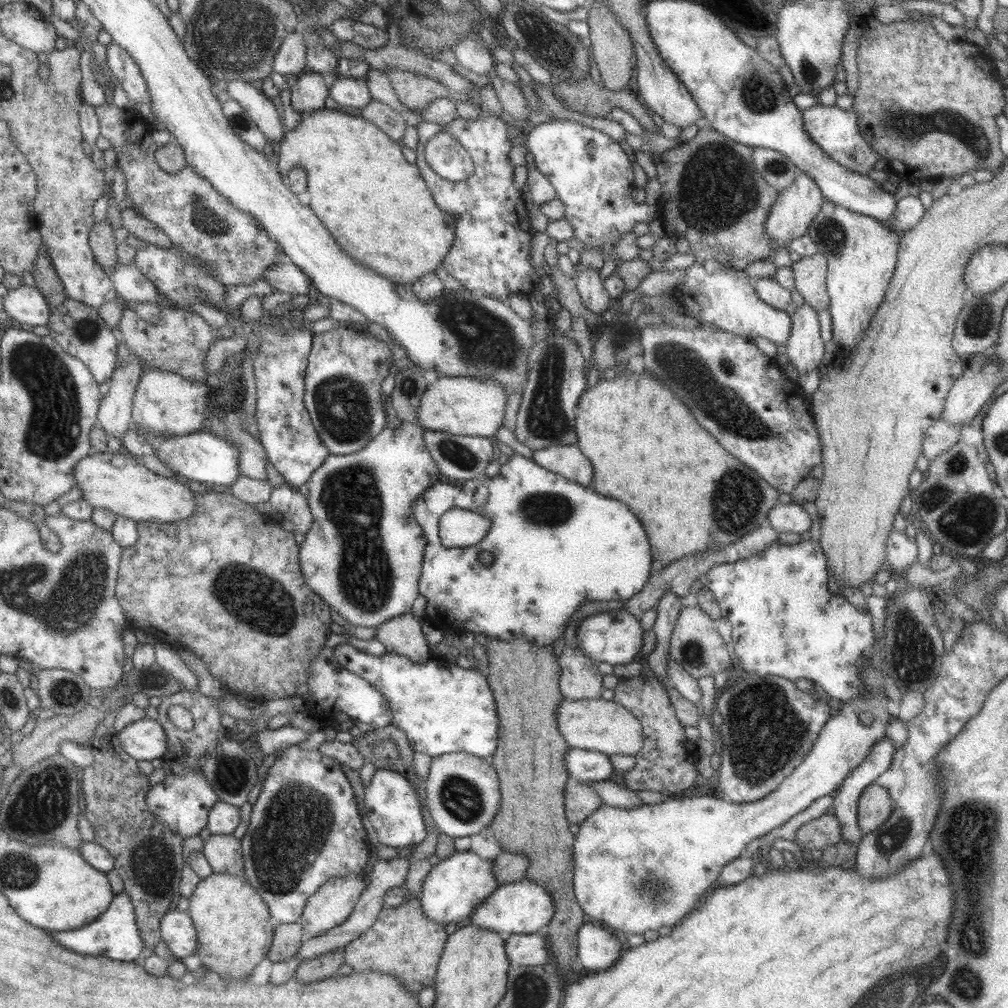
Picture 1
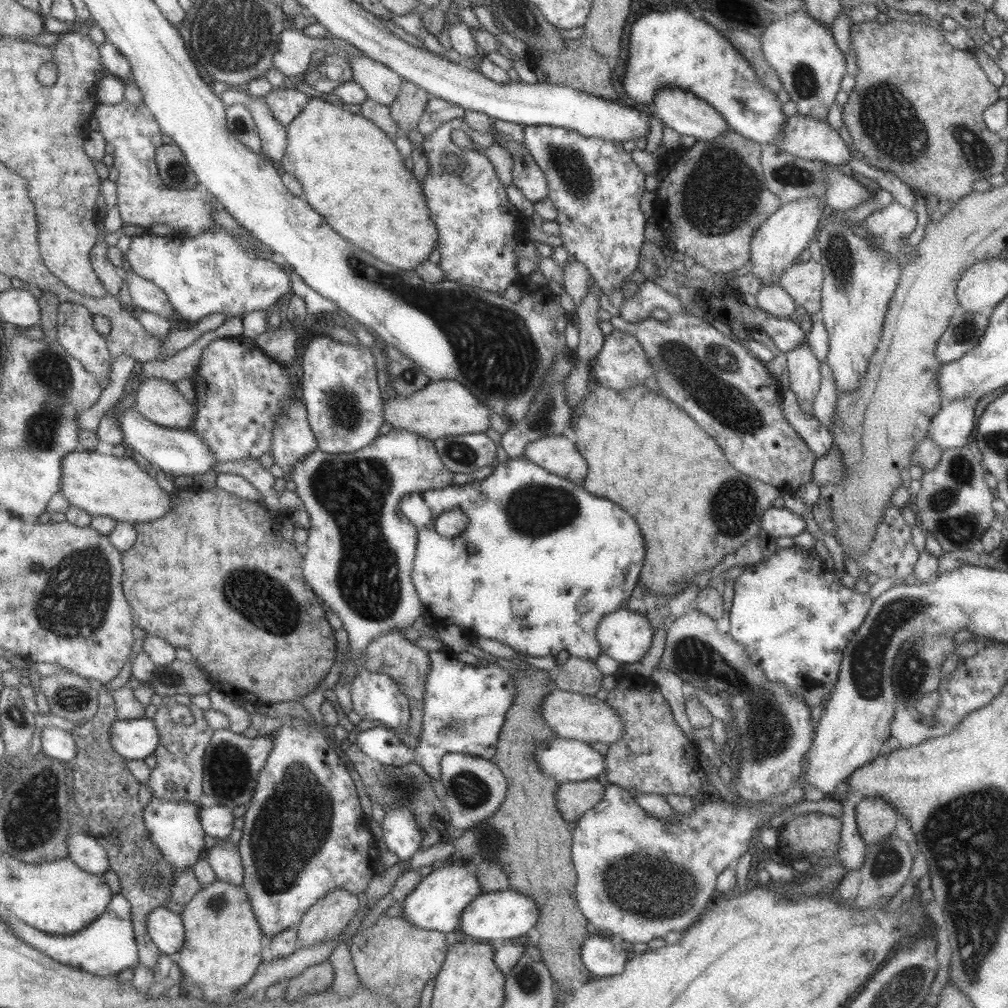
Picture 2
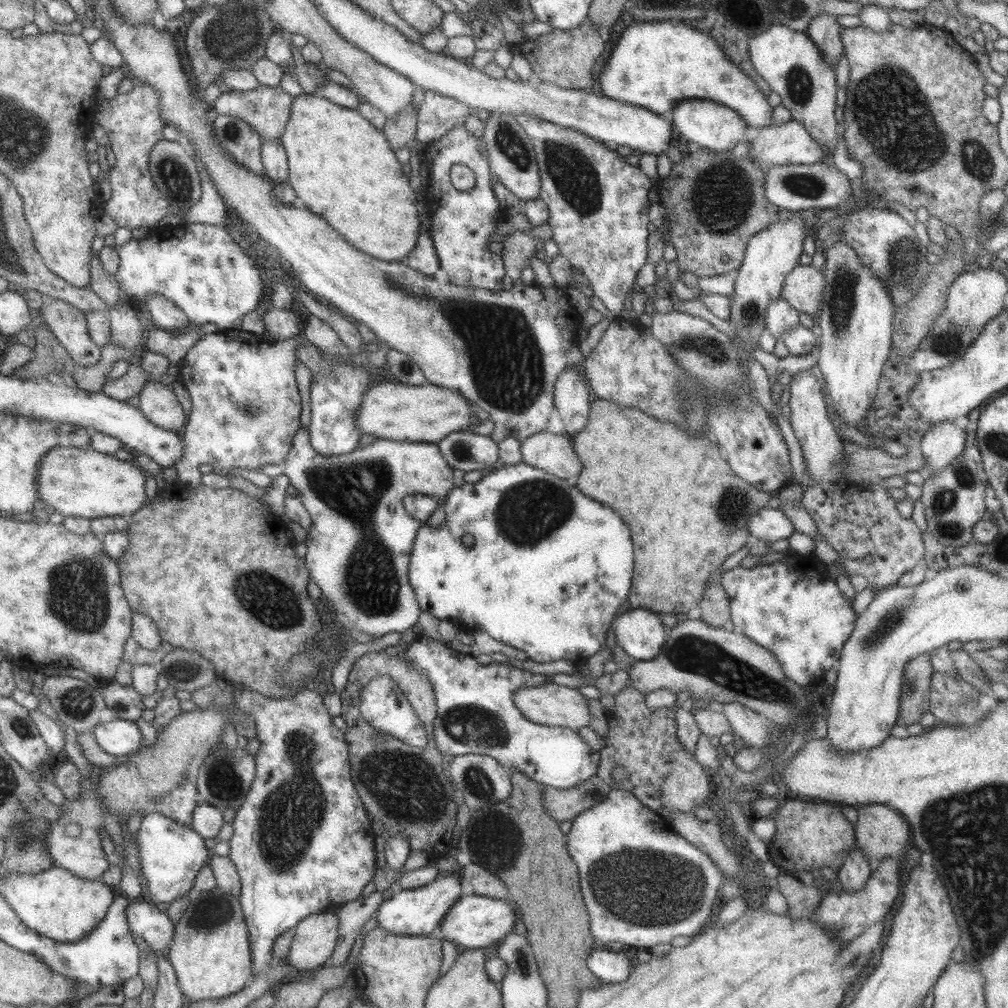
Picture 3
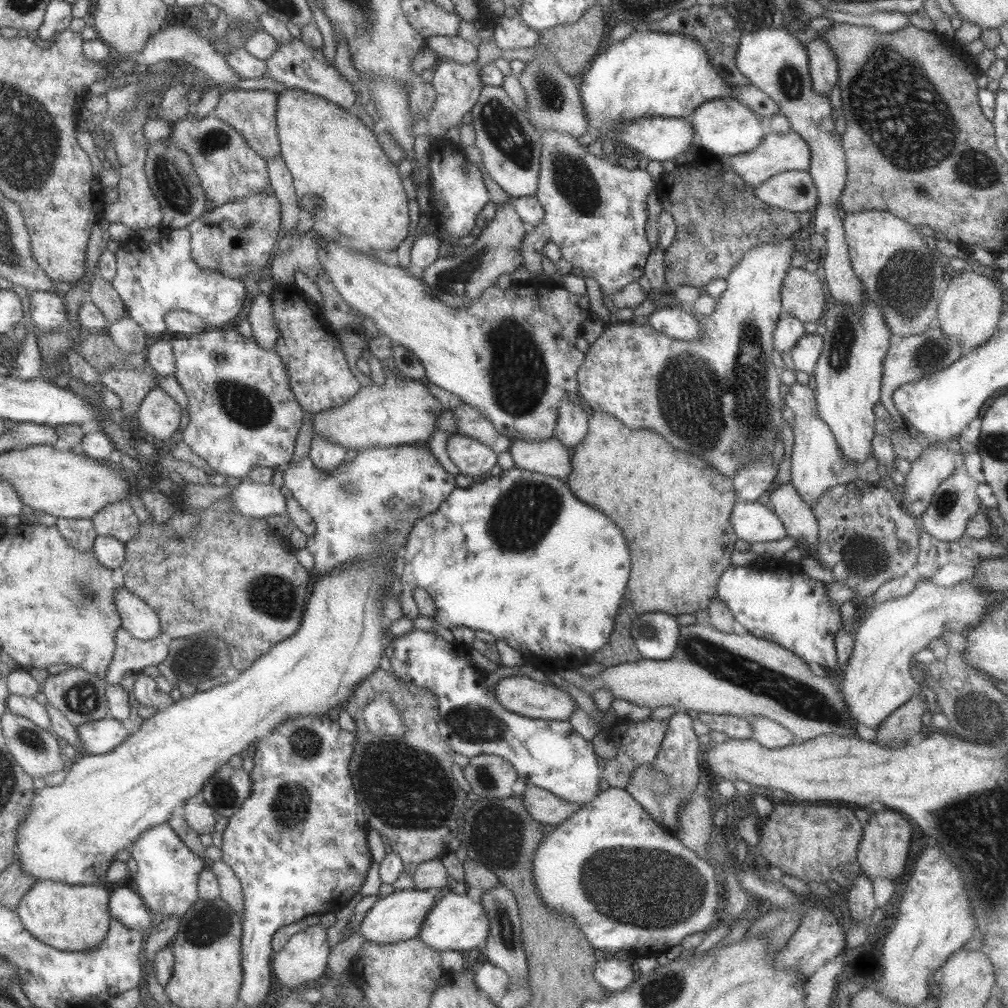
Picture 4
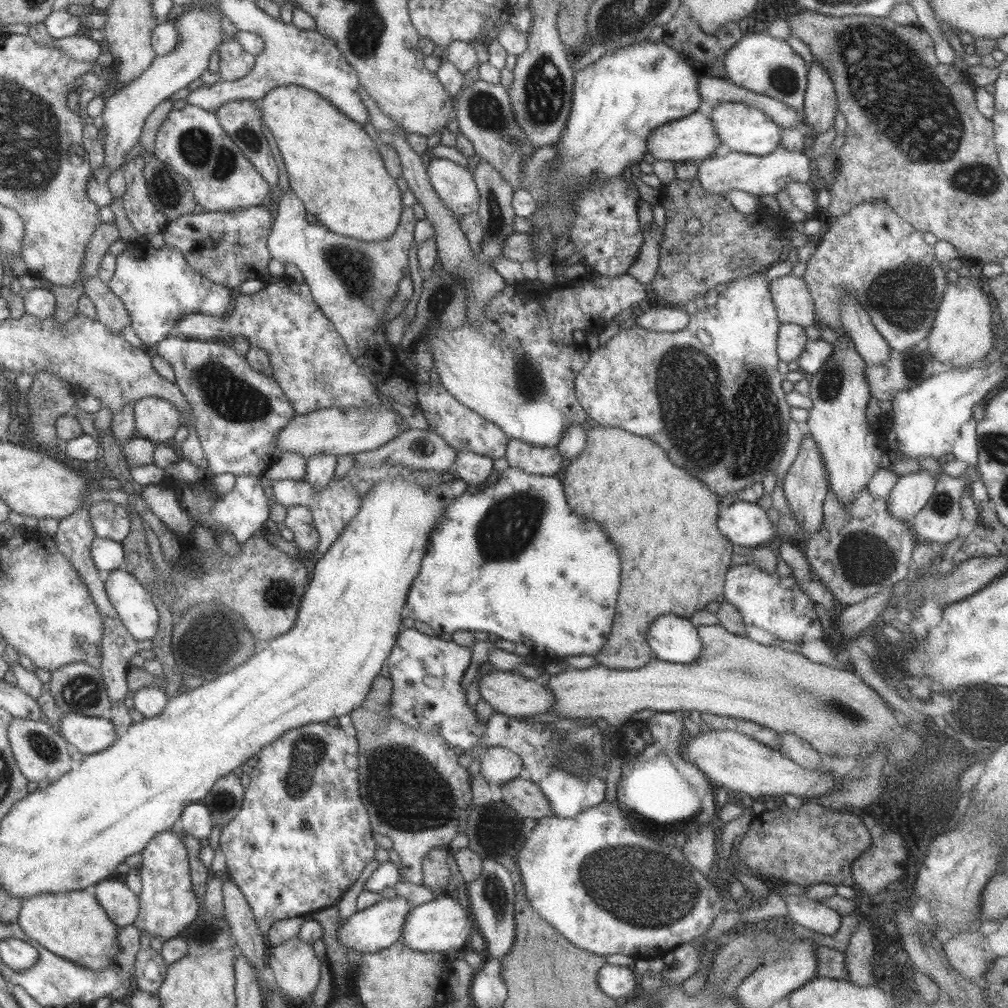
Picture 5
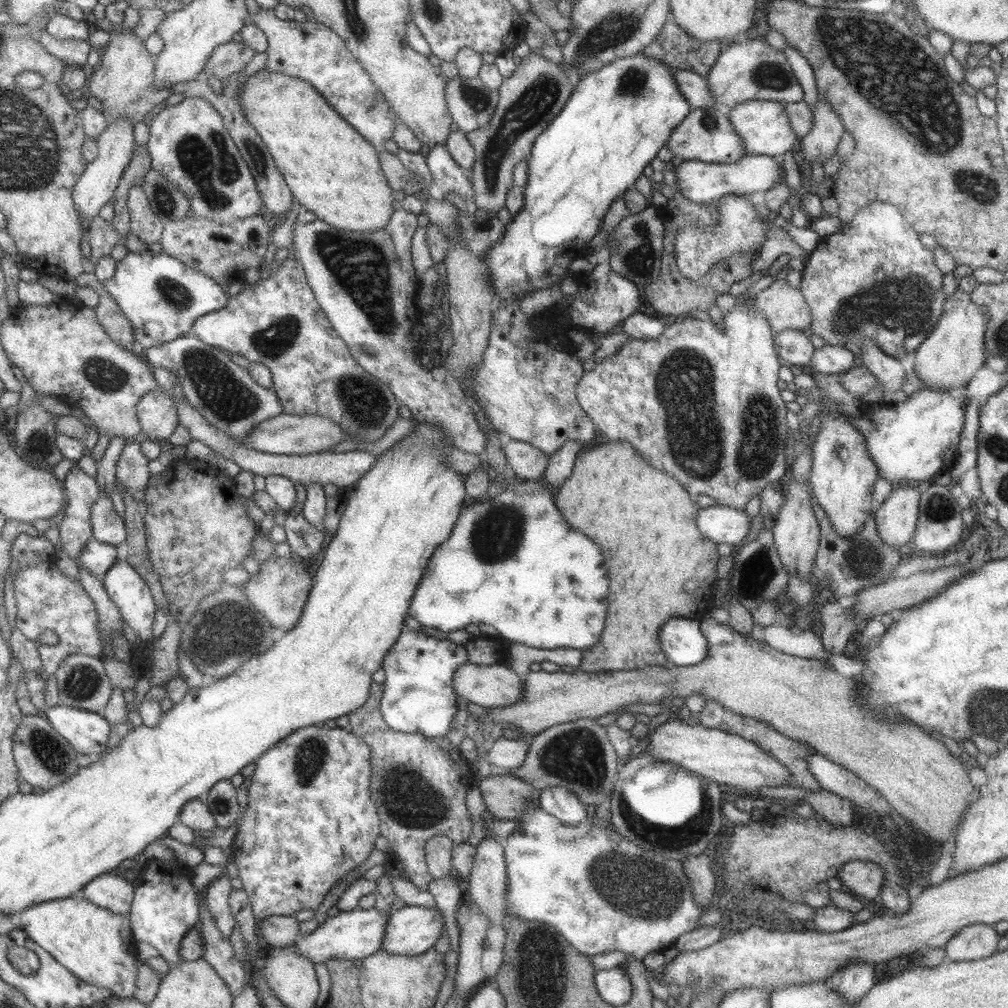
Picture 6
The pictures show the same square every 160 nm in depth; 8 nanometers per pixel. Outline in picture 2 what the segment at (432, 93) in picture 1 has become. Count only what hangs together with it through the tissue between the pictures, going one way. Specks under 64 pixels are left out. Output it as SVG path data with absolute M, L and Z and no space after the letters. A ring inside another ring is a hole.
M403 81L395 100L388 106L397 128L407 136L415 130L430 95L412 82Z

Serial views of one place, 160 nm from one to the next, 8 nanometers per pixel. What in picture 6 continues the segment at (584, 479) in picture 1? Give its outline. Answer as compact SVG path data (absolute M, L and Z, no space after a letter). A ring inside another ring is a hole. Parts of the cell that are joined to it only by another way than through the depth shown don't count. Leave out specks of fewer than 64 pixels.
M511 439L504 447L508 467L519 479L540 481L548 461L548 455L529 443Z

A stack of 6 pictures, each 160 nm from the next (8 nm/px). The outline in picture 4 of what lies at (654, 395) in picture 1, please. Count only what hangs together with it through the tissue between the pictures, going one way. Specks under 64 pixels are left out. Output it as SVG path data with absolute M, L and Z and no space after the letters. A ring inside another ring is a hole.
M594 412L588 418L583 440L571 448L570 473L565 483L573 496L591 508L597 508L621 530L631 554L631 574L623 594L621 612L615 615L615 628L607 642L594 652L591 661L610 667L637 662L642 659L631 636L632 620L643 612L667 614L696 614L717 597L716 586L720 574L730 565L733 543L737 540L729 515L737 500L731 478L721 476L713 466L695 456L675 452L659 434L651 430L631 430L606 412Z

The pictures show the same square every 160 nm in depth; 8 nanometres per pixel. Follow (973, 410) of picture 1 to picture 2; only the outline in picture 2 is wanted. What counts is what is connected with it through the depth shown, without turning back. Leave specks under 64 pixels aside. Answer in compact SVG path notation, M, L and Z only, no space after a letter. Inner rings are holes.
M967 399L943 402L933 415L926 436L942 451L966 446L969 432L975 426L973 407L974 401Z

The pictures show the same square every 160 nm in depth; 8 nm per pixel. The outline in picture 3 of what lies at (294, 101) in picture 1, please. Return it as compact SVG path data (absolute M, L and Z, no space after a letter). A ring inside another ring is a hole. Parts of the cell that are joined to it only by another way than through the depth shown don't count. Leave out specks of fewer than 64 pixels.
M259 85L250 91L231 91L222 89L213 102L213 111L221 115L234 116L244 120L264 140L280 140L287 119L289 118L292 97L279 85Z

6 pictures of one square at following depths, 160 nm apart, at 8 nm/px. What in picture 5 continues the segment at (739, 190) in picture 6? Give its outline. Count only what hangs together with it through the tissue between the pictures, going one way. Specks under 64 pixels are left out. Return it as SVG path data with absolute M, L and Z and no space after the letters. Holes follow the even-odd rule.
M780 144L765 156L730 151L724 156L707 157L697 166L696 179L704 192L725 195L730 190L742 190L753 196L775 195L788 182L808 183L813 176L813 162L808 152L788 151Z

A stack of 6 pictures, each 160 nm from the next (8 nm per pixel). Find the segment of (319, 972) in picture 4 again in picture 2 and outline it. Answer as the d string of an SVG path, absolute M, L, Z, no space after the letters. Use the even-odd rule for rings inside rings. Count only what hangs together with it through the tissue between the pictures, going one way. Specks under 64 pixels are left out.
M342 888L332 890L327 896L316 900L296 925L301 946L313 946L338 937L357 913L358 898Z

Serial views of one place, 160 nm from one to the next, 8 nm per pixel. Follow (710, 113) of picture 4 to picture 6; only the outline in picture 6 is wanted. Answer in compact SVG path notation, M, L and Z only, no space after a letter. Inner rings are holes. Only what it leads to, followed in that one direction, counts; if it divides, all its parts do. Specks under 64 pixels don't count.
M746 100L729 108L727 114L734 131L744 144L746 154L762 154L777 159L787 150L791 150L799 139L790 127L784 103L779 101Z

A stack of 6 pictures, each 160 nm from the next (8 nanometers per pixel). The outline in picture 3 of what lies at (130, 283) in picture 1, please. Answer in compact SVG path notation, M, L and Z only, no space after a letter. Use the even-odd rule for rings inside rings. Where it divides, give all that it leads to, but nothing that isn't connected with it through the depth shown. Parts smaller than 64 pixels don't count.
M147 295L145 301L153 326L163 331L184 329L190 323L178 306L159 295Z

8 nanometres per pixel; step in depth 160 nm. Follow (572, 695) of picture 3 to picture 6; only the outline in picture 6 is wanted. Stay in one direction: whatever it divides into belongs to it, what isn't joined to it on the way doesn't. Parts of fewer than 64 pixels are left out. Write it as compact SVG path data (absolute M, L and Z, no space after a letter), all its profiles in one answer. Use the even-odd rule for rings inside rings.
M460 664L452 676L452 689L459 698L486 709L511 706L520 699L524 684L507 664Z

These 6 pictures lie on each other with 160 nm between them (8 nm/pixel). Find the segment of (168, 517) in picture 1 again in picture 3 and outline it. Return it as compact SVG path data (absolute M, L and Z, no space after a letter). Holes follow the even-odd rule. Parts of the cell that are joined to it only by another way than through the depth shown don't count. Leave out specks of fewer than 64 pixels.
M57 444L40 458L36 484L39 498L54 512L65 516L99 518L102 516L132 515L148 502L143 492L145 473L131 459L118 460L93 449L83 451L69 444Z

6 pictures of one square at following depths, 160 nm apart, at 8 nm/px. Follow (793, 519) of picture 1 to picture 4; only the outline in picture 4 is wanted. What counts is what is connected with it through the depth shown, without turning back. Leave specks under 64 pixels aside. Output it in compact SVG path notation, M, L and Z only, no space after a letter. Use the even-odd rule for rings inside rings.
M736 500L728 519L736 537L749 544L781 540L787 535L777 515L757 501Z

